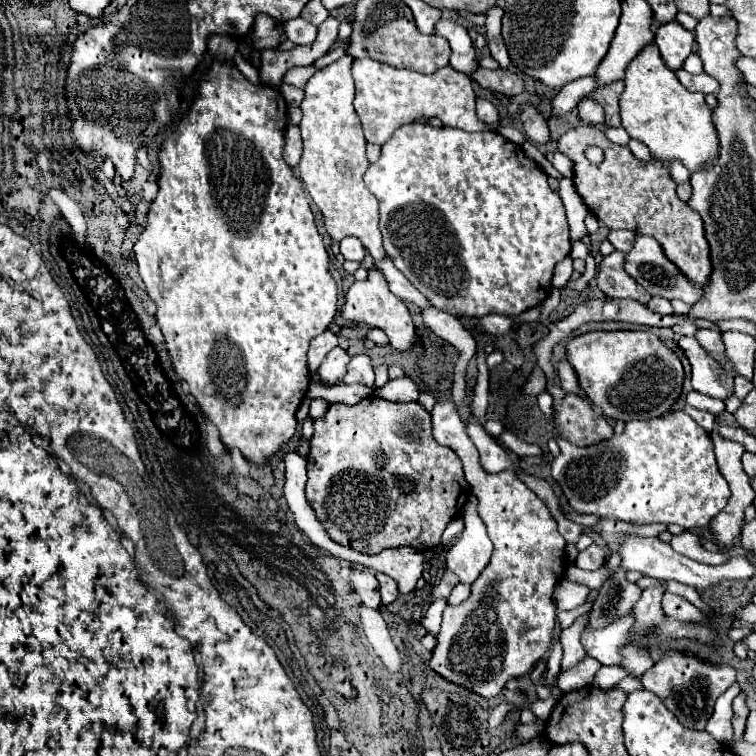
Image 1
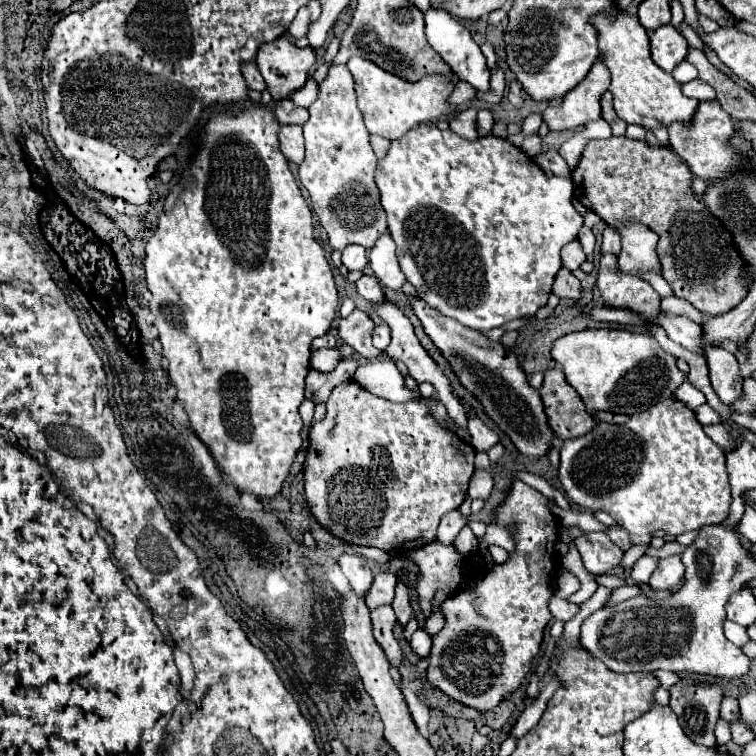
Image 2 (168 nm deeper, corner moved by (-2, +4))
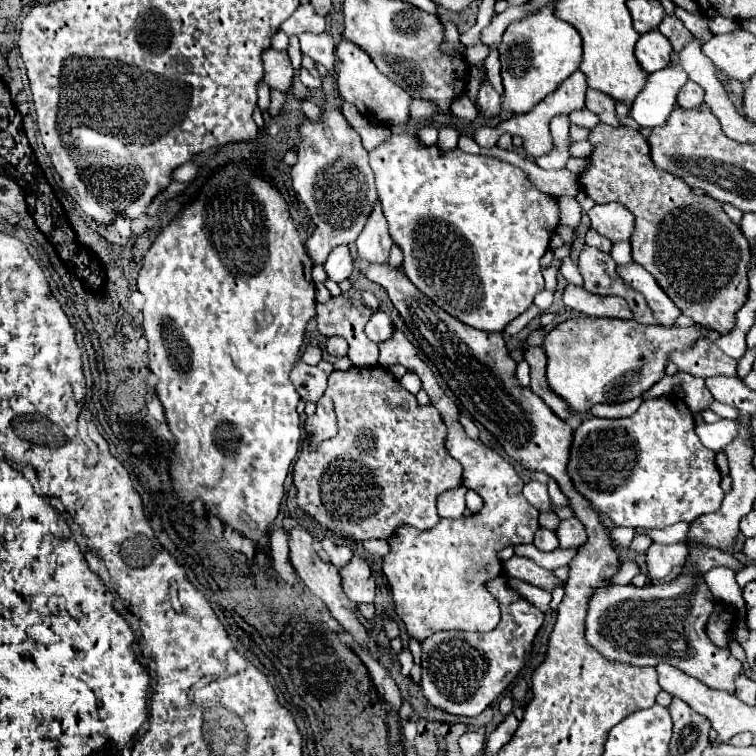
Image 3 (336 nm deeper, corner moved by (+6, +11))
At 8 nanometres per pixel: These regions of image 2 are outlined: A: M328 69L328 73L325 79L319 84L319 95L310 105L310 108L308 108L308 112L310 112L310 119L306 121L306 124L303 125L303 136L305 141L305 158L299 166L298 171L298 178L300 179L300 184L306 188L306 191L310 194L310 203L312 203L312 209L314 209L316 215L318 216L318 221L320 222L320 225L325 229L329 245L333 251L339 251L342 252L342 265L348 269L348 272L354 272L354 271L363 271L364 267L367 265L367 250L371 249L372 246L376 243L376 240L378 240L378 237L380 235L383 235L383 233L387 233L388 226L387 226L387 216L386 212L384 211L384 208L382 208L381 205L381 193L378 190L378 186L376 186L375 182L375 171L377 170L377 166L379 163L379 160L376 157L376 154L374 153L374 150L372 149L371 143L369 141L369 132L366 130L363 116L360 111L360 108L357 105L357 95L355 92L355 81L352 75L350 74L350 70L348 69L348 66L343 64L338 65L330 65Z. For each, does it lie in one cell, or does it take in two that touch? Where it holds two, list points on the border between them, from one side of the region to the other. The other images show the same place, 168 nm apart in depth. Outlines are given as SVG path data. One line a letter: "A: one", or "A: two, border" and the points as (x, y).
A: two, border (367, 249), (361, 245), (348, 244), (341, 251)

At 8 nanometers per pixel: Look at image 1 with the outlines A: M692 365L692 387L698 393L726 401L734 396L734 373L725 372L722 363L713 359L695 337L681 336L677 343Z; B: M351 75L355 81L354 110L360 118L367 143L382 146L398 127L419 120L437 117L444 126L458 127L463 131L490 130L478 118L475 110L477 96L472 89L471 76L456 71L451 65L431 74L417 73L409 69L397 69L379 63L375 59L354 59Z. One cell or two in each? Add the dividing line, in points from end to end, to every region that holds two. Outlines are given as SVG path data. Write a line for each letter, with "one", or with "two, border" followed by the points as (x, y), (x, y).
A: one
B: one

